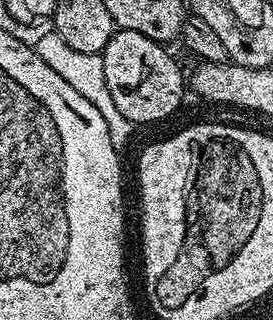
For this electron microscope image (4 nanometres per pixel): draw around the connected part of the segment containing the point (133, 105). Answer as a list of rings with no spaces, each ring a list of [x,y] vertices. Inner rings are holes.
[[[122,28],[114,31],[113,37],[107,42],[107,46],[100,52],[103,62],[103,74],[107,77],[107,90],[111,90],[111,99],[115,106],[135,126],[141,124],[153,124],[156,120],[165,120],[177,112],[181,99],[187,92],[187,76],[181,73],[177,60],[168,52],[166,45],[159,40],[152,40],[135,30]]]

